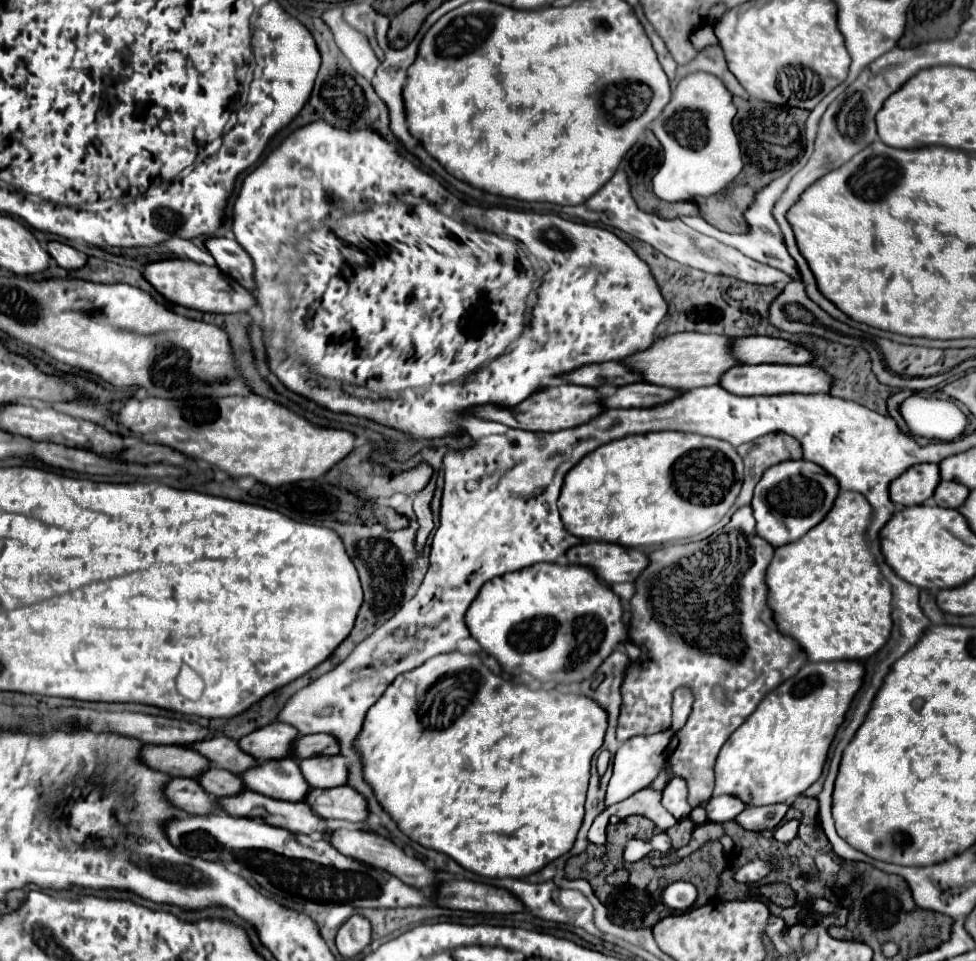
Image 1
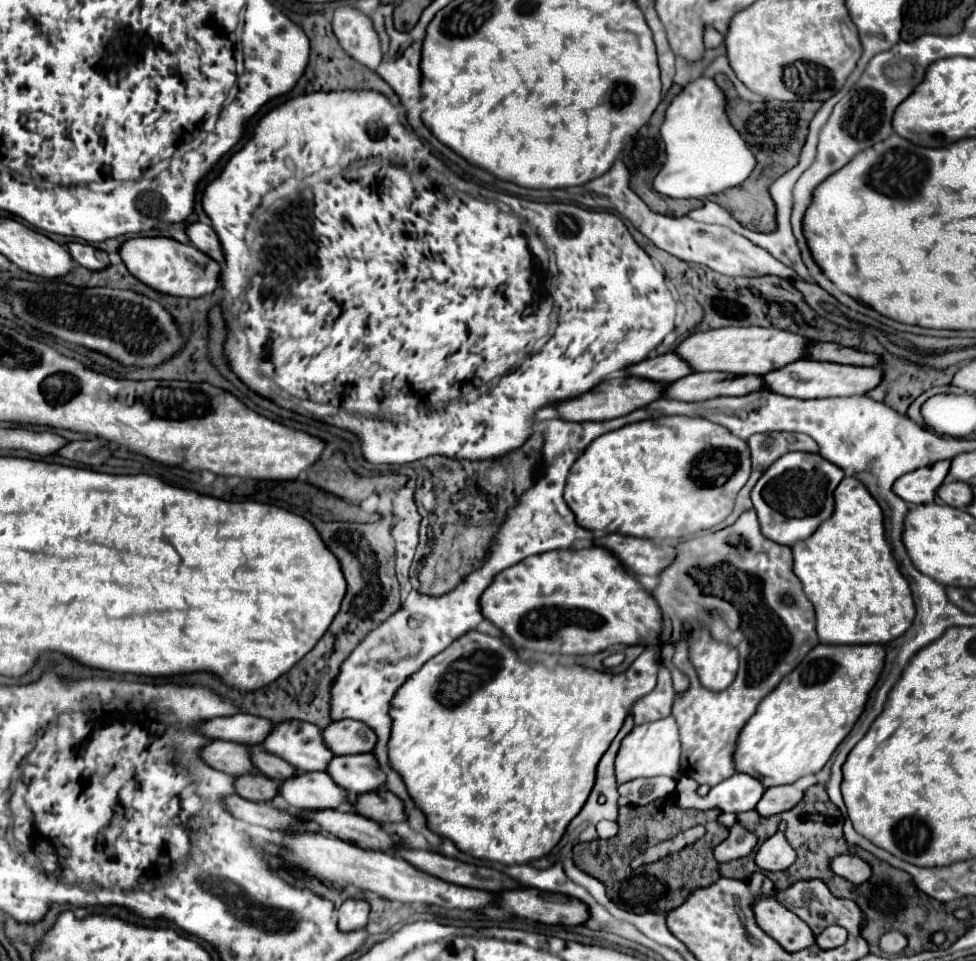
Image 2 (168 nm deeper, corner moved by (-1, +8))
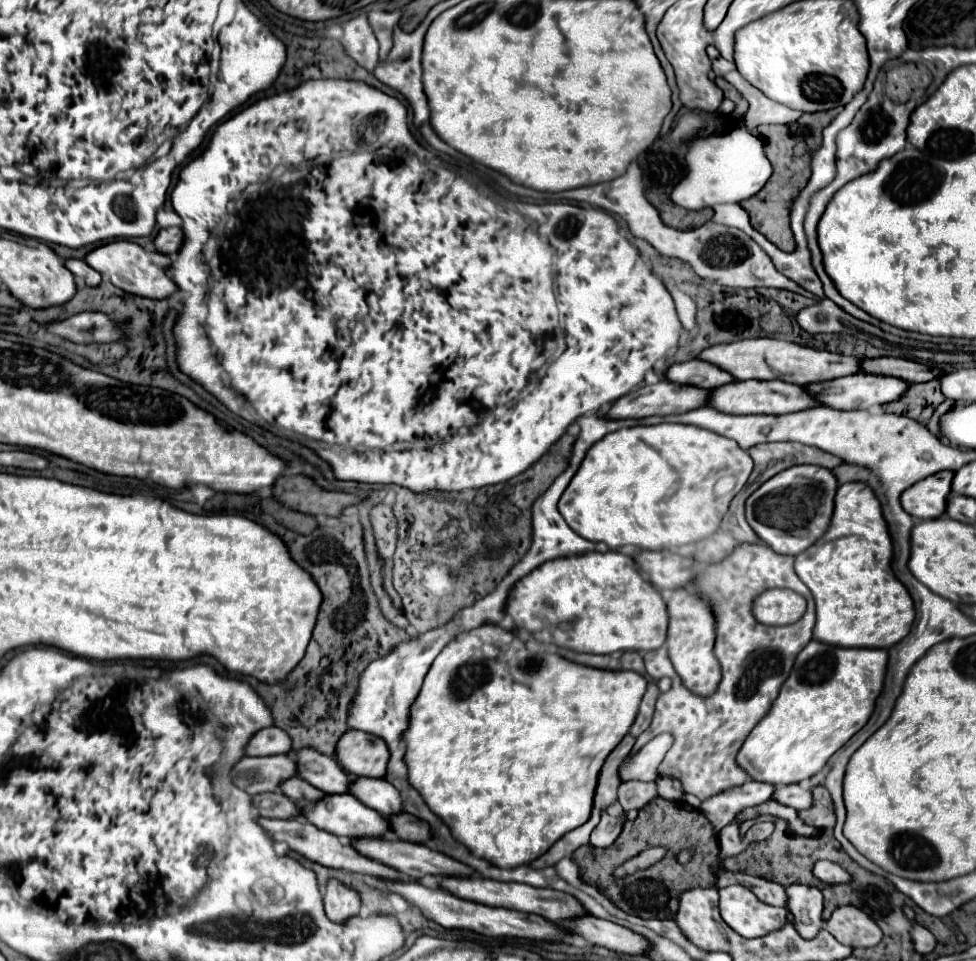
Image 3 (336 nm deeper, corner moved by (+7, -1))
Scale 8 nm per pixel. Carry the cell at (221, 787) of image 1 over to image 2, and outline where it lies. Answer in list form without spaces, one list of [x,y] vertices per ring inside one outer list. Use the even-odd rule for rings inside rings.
[[[262,773],[238,777],[236,779],[236,793],[248,801],[260,801],[268,803],[274,797],[278,797],[278,783]]]

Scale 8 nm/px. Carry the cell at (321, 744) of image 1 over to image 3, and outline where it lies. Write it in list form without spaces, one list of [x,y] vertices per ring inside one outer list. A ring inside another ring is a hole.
[[[348,730],[336,744],[336,760],[352,776],[384,778],[388,748],[382,738],[360,730]]]

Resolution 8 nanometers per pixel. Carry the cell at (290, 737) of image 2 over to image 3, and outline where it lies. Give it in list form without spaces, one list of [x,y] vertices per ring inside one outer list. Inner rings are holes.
[[[290,750],[294,756],[298,776],[310,782],[314,788],[320,788],[324,794],[344,794],[352,780],[350,774],[338,766],[334,756],[320,754],[318,750]]]

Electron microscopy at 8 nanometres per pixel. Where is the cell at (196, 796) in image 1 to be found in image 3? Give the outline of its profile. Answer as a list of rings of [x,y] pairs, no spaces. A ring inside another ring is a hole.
[[[302,816],[296,820],[296,818],[286,818],[286,820],[264,820],[264,818],[258,818],[260,826],[264,826],[264,832],[266,834],[272,834],[272,838],[276,842],[286,842],[290,850],[302,854],[304,858],[316,862],[316,864],[322,864],[322,866],[330,866],[330,868],[348,868],[352,872],[360,872],[360,874],[368,874],[368,876],[378,876],[378,878],[386,878],[386,880],[396,880],[398,878],[398,872],[380,864],[380,862],[374,862],[370,858],[364,858],[360,856],[352,846],[350,846],[350,840],[348,838],[338,838],[334,834],[328,834],[316,826],[312,826],[310,822],[302,822]]]

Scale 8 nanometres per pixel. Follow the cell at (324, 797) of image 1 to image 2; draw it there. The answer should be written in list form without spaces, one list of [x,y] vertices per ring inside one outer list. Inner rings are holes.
[[[378,789],[376,793],[356,795],[356,801],[352,805],[354,805],[356,813],[360,813],[368,819],[374,819],[378,823],[402,823],[402,821],[406,821],[404,803],[388,789]]]

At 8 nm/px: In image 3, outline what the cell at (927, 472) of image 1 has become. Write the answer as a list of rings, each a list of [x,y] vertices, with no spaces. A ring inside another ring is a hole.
[[[940,472],[912,484],[900,496],[902,508],[912,518],[920,518],[920,520],[930,520],[930,518],[940,516],[950,496],[952,478],[954,478],[952,472]]]

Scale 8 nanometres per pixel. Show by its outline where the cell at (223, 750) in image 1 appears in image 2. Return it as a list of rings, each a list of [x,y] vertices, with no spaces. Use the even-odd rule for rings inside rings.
[[[252,747],[252,761],[256,761],[256,769],[260,773],[268,775],[270,779],[274,779],[278,783],[286,781],[298,773],[290,763],[286,763],[278,755],[270,755],[262,747]]]

